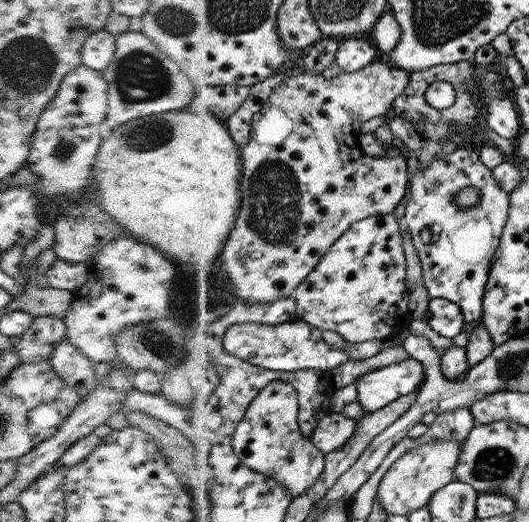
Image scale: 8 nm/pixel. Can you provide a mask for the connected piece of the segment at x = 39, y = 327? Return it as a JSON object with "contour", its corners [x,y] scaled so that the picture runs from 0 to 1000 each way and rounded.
{"contour":[[[76,605],[38,646],[30,665],[38,693],[96,690],[108,663],[127,649],[125,625],[108,605]]]}

